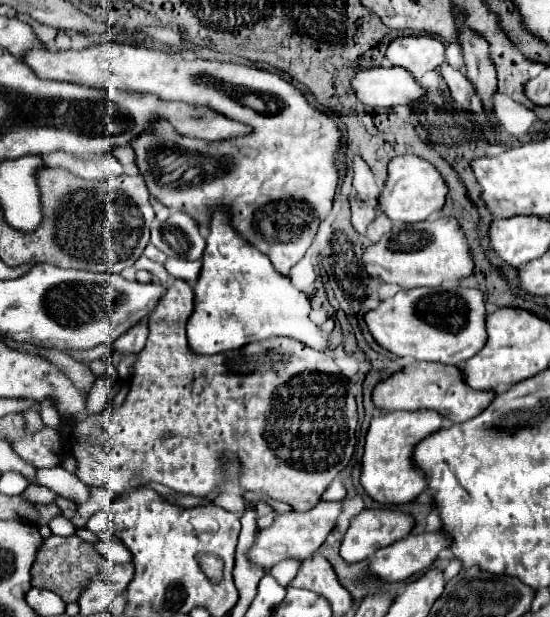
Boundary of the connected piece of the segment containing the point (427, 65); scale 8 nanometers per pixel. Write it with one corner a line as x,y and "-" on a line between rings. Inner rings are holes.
431,35
397,37
391,41
385,59
393,65
405,67
415,79
445,63
445,45

